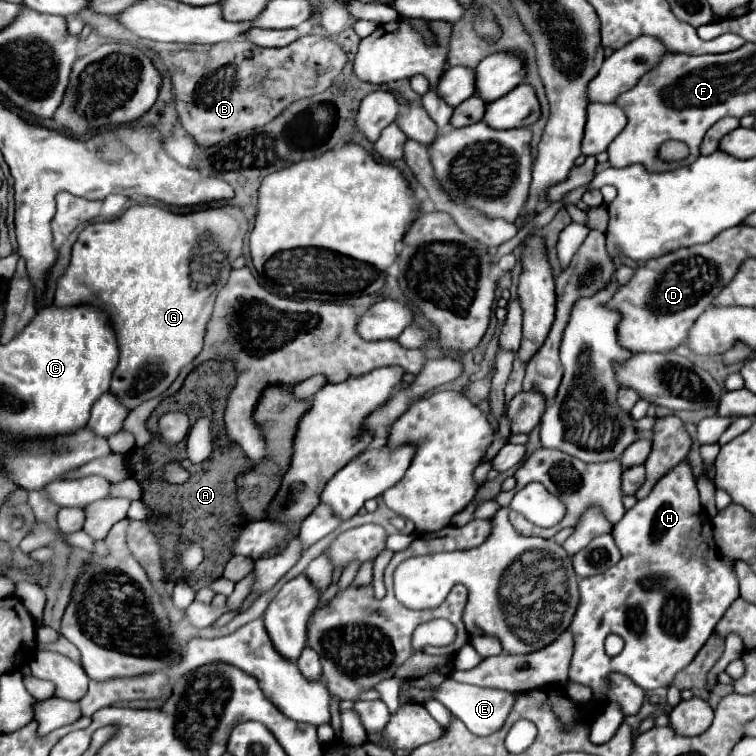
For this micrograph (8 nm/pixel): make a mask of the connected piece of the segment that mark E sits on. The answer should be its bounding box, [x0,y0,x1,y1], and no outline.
[432,680,518,736]

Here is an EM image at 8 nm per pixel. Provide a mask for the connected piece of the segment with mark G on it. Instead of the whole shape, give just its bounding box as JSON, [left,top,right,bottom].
[54,204,248,410]

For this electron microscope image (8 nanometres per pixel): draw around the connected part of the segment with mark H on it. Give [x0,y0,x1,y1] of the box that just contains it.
[568,462,740,710]

